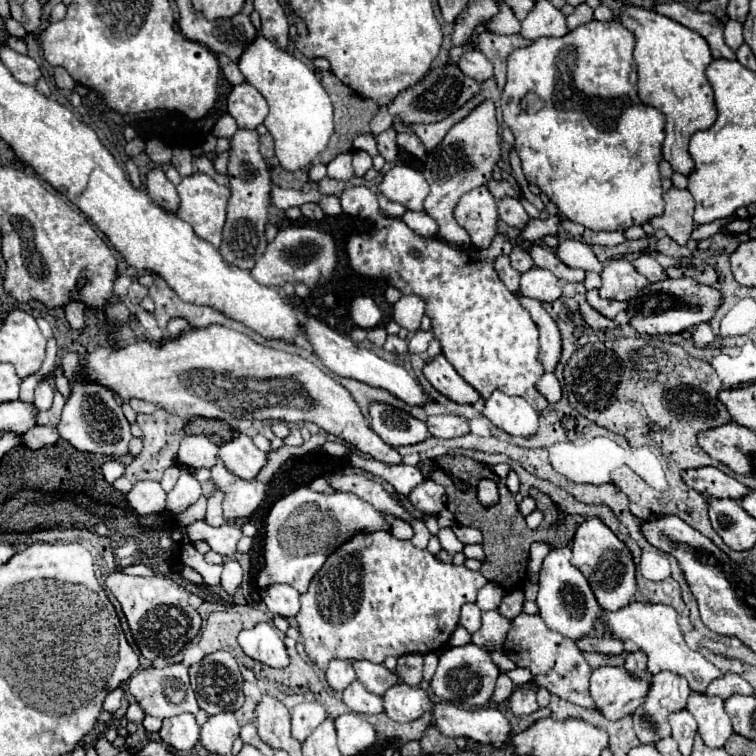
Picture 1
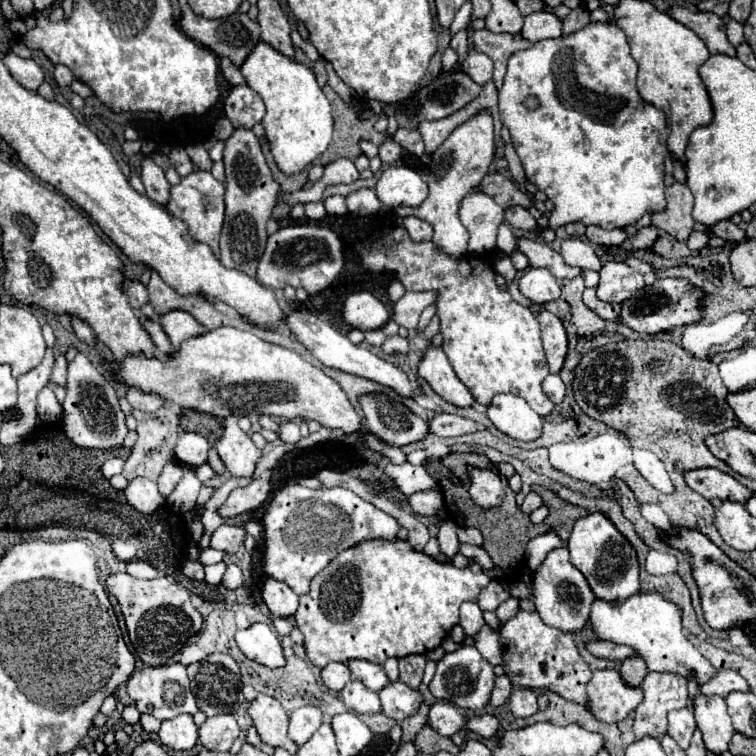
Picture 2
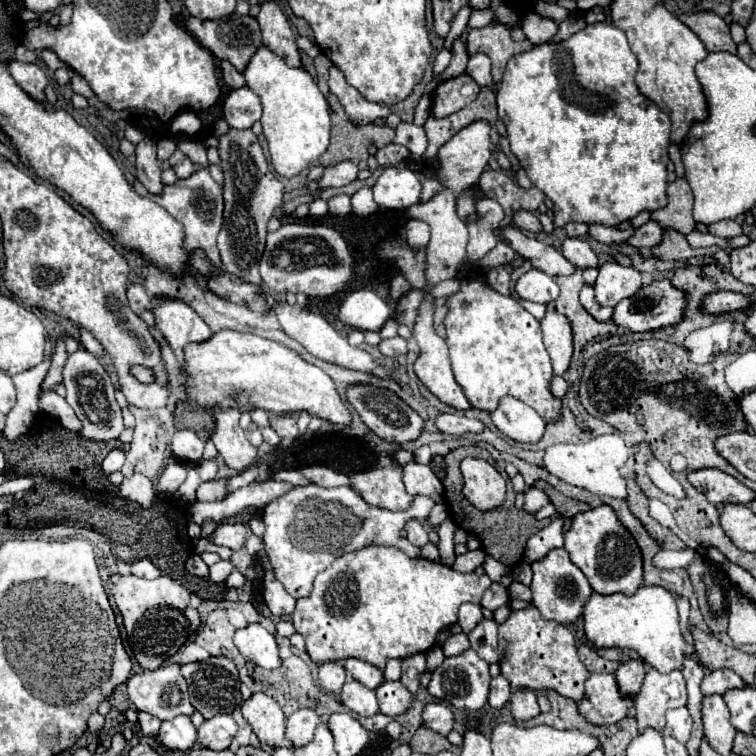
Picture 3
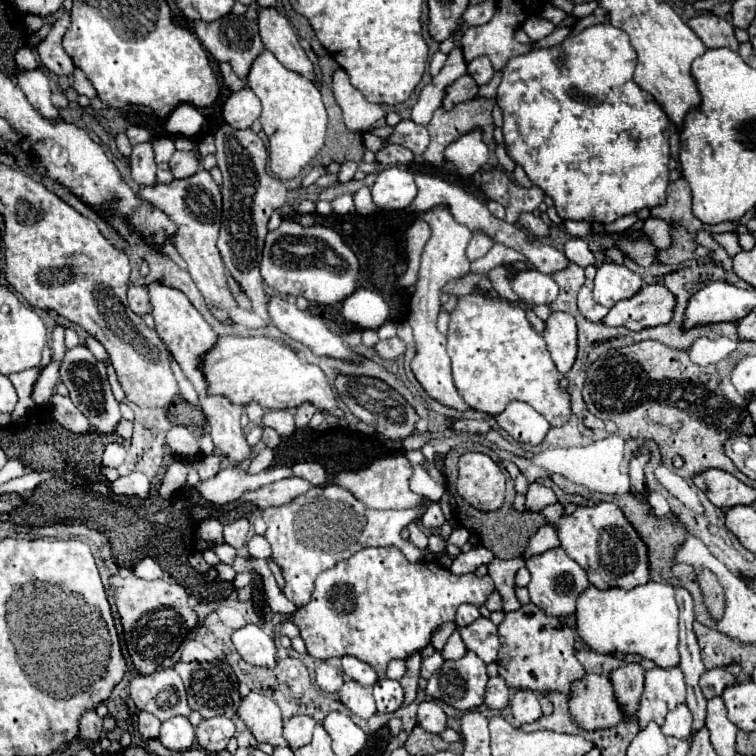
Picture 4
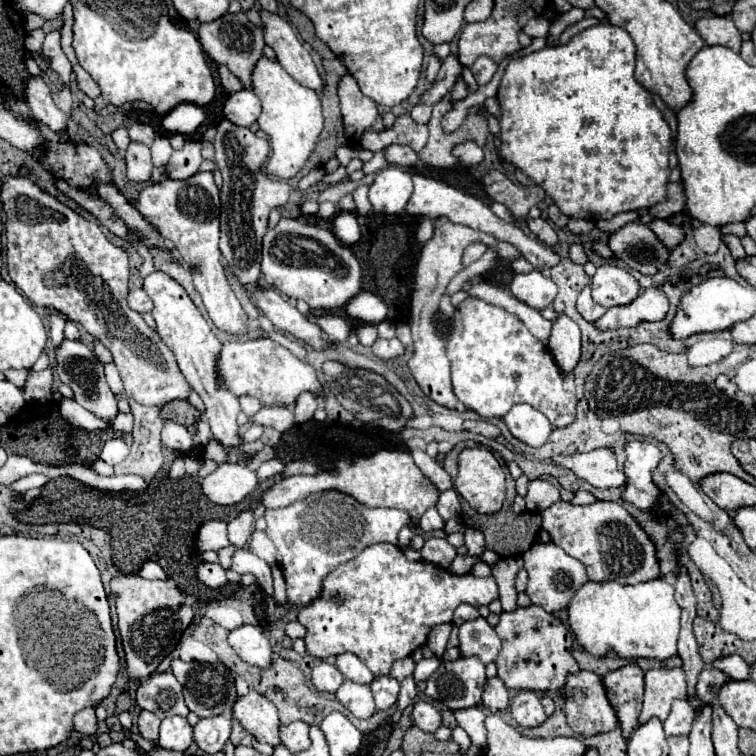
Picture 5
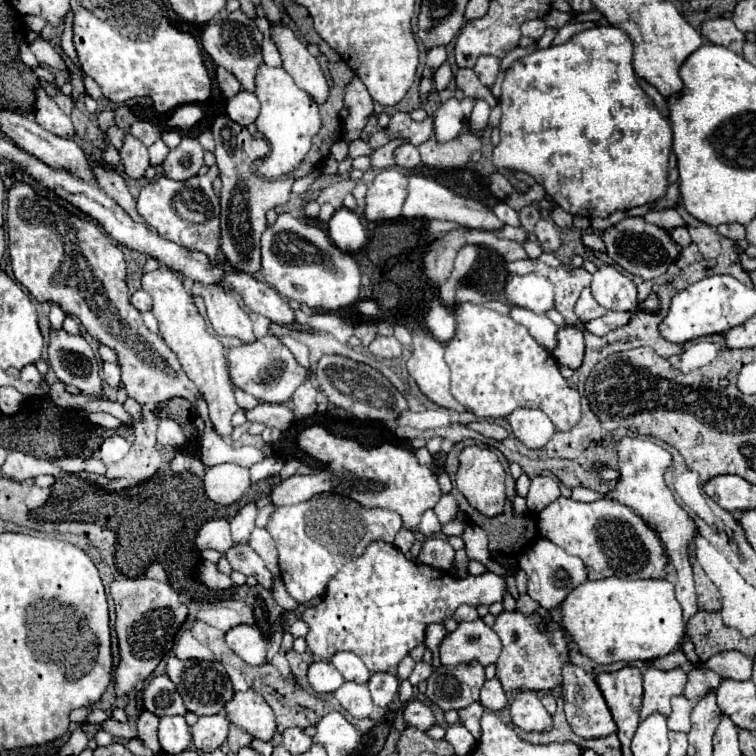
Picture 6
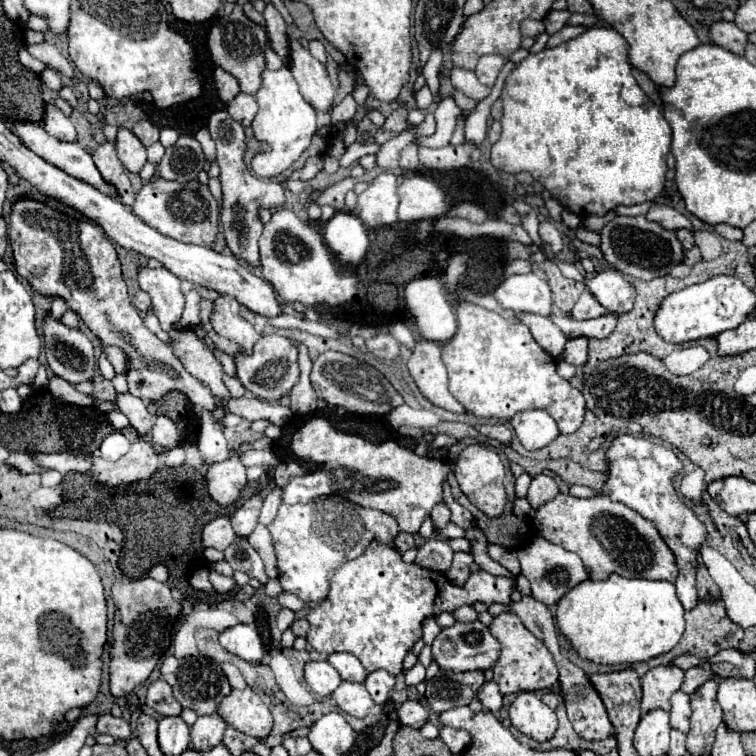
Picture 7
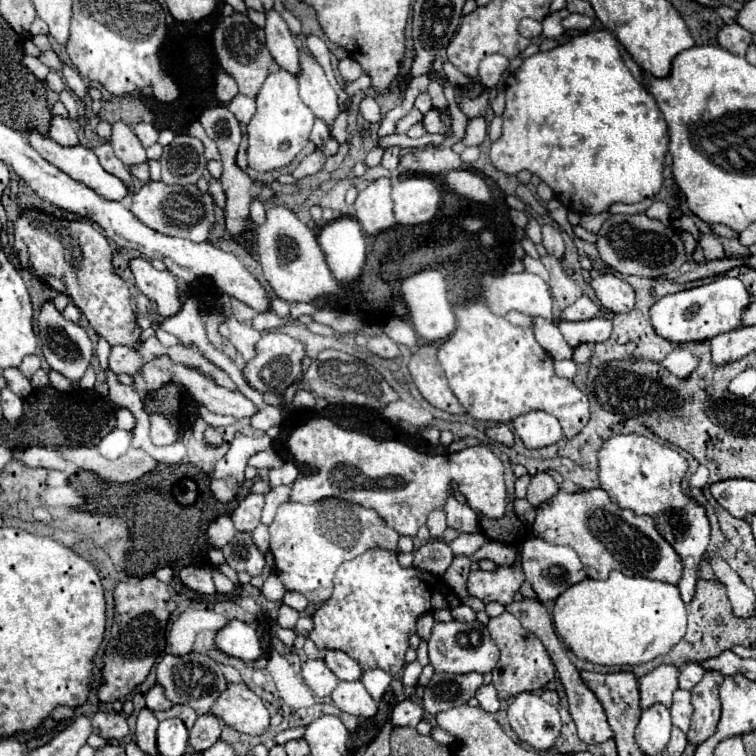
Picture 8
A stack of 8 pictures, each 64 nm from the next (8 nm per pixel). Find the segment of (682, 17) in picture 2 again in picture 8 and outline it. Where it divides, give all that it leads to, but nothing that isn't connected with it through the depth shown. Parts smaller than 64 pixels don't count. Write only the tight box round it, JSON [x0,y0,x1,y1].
[718,22,752,56]

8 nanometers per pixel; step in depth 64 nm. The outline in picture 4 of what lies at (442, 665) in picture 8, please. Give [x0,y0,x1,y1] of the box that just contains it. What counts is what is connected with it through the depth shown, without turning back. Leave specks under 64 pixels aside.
[460,618,500,664]

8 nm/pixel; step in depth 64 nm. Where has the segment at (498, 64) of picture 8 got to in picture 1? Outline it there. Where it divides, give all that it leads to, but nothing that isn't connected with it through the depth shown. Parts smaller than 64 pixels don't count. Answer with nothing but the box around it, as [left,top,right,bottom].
[458,50,492,82]

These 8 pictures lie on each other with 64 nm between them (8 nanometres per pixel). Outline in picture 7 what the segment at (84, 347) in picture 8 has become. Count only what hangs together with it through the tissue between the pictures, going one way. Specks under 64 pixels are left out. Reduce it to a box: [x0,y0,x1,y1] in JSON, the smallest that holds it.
[44,314,96,384]

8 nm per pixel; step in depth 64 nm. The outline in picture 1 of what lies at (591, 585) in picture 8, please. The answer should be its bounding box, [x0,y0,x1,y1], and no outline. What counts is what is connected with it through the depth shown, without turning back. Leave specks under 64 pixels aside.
[604,602,724,694]

